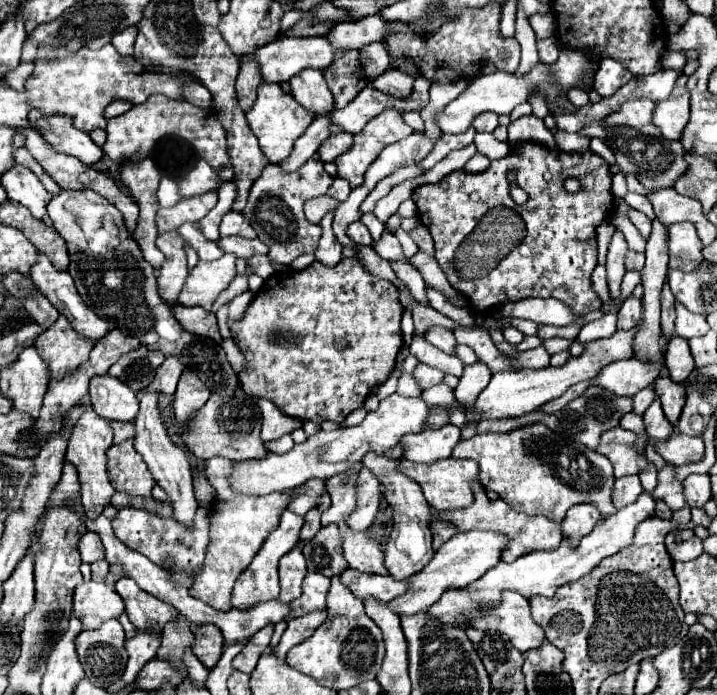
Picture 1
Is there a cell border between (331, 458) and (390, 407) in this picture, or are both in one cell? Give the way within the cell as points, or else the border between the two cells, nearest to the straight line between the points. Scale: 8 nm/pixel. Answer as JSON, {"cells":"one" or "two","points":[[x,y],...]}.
{"cells":"one","points":[[366,437]]}

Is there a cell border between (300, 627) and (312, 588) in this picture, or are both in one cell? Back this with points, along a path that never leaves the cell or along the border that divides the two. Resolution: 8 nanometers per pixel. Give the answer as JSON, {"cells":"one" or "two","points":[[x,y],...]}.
{"cells":"two","points":[[292,619],[300,618],[301,616],[310,614],[311,612],[326,611]]}

